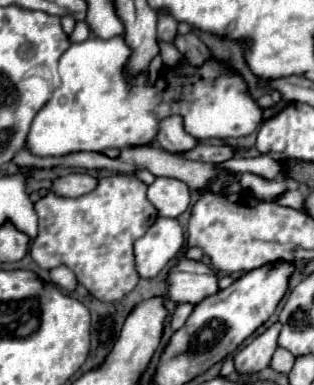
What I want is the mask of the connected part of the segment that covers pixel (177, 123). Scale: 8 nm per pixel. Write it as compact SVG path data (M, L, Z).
M167 116L159 122L159 130L157 130L157 138L159 146L171 154L175 152L183 152L183 150L191 150L197 146L197 140L185 132L183 128L183 118L181 116Z

